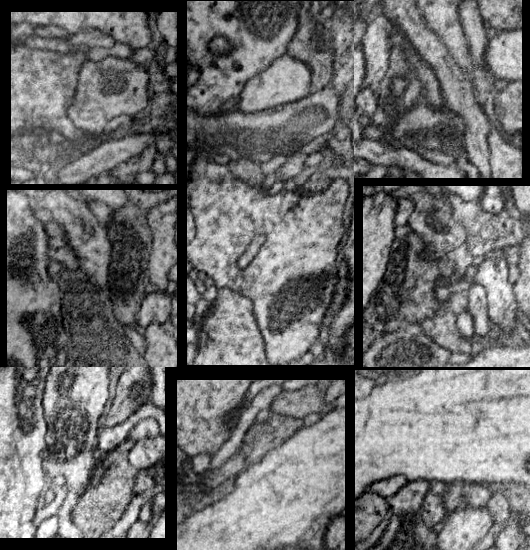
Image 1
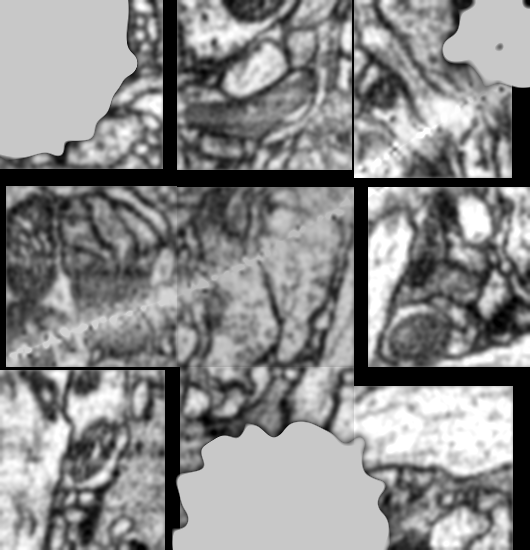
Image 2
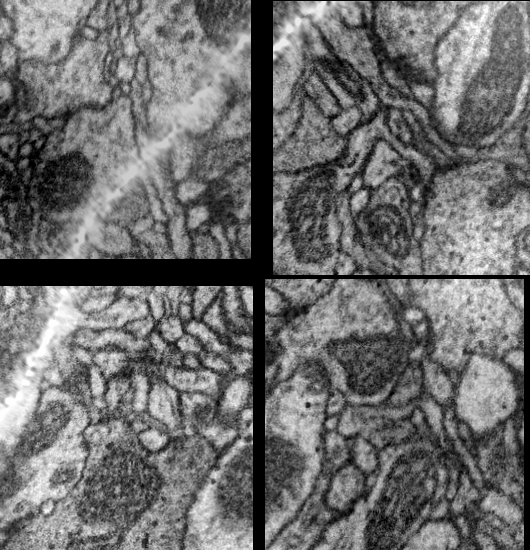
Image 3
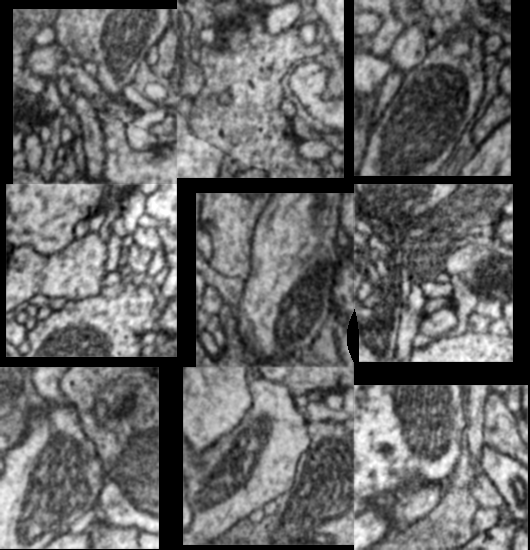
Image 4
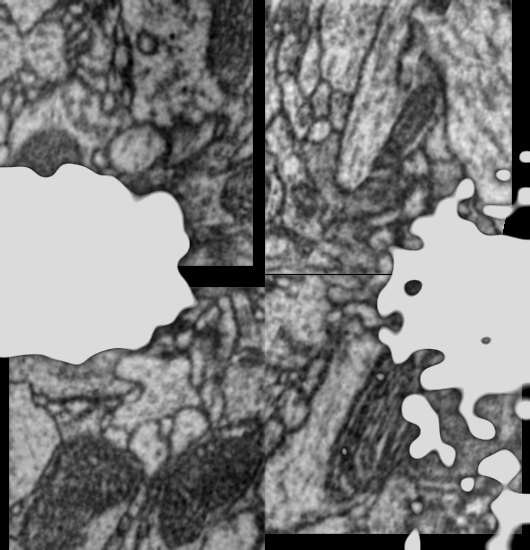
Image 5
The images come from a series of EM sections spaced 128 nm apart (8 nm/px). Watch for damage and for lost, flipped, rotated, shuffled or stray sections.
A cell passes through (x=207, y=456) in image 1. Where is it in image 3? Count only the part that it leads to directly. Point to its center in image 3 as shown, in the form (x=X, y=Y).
(x=158, y=344)

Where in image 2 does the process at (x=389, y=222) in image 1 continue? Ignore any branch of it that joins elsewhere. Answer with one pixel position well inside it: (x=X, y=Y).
(x=309, y=407)

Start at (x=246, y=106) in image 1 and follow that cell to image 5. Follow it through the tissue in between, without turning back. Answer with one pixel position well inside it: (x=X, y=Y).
(x=135, y=150)

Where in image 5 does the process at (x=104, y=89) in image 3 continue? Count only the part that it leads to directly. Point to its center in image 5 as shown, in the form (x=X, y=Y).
(x=1, y=51)

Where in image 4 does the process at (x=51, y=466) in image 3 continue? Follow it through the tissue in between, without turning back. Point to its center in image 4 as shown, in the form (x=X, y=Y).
(x=263, y=459)

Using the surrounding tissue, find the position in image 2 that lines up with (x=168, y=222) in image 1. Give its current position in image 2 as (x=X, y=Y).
(x=172, y=208)

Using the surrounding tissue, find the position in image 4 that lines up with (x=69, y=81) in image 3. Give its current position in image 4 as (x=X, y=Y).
(x=67, y=268)

